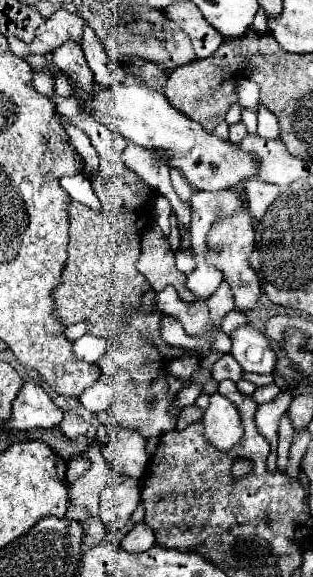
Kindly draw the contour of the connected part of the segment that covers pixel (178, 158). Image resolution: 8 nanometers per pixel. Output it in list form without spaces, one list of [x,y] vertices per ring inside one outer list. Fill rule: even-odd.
[[[126,81],[120,87],[96,87],[94,99],[90,101],[92,113],[98,115],[102,123],[114,119],[114,129],[124,137],[146,149],[160,149],[166,153],[166,163],[178,169],[188,185],[198,191],[218,191],[240,185],[248,177],[258,175],[258,161],[254,153],[242,153],[238,145],[216,137],[214,133],[206,133],[202,125],[182,115],[174,109],[168,99],[160,91],[146,89],[136,81]]]

